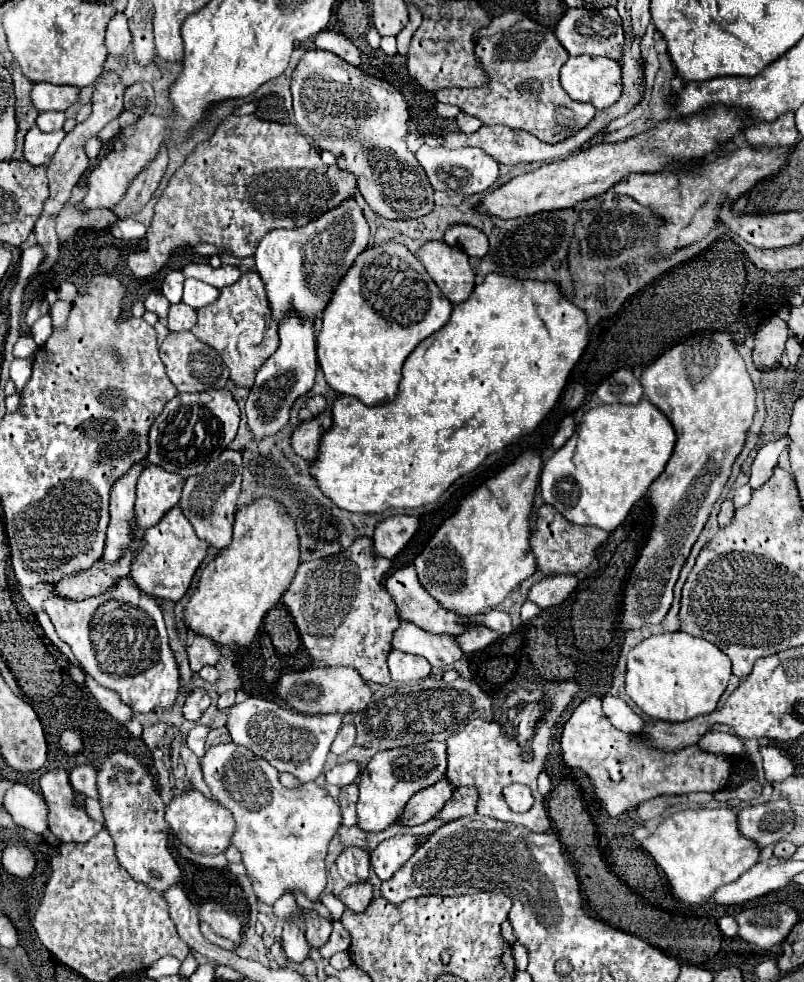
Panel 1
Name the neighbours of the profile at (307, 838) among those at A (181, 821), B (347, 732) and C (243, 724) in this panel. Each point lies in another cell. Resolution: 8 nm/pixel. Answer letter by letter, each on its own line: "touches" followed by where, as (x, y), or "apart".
A: touches (231, 815)
B: apart
C: touches (256, 755)

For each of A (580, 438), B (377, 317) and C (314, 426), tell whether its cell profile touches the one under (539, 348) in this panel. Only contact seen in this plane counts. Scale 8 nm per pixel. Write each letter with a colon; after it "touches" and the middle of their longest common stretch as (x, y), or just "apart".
A: apart
B: touches (401, 370)
C: touches (323, 436)

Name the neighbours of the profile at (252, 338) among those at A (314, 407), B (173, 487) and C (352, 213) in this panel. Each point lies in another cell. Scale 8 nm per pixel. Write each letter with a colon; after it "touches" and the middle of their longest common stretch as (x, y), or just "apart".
A: apart
B: apart
C: touches (266, 297)

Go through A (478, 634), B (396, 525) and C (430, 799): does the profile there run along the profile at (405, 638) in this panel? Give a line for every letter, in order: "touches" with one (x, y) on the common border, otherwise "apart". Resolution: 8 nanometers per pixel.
A: touches (459, 646)
B: apart
C: apart

